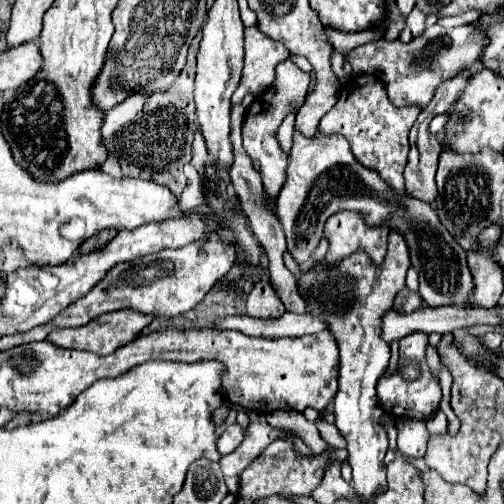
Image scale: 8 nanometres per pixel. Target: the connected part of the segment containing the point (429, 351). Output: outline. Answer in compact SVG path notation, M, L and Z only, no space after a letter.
M432 344L426 346L426 362L428 362L430 370L434 372L434 378L438 378L440 376L440 356Z

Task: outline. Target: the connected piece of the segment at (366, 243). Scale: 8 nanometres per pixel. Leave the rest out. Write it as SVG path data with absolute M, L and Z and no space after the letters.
M336 212L328 218L324 232L330 240L326 264L338 262L358 248L364 248L374 264L380 264L386 256L386 240L390 230L386 226L370 228L368 224L364 224L360 214Z

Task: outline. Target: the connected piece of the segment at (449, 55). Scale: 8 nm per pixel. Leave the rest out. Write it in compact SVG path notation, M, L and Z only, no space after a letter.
M434 24L426 28L426 32L420 38L414 38L408 44L400 40L378 40L372 44L358 46L348 54L348 62L352 64L352 70L356 70L356 74L372 74L376 70L382 72L386 92L396 106L416 104L424 108L432 100L434 88L438 88L438 84L450 80L450 76L458 76L458 72L464 72L464 68L474 66L474 60L478 58L484 44L484 38L478 32L474 32L468 24L452 30Z

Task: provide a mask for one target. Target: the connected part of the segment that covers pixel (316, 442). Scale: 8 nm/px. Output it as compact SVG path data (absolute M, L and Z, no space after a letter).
M275 410L267 414L266 420L276 429L285 431L291 429L316 455L332 451L333 447L322 440L314 422L308 421L300 412Z

